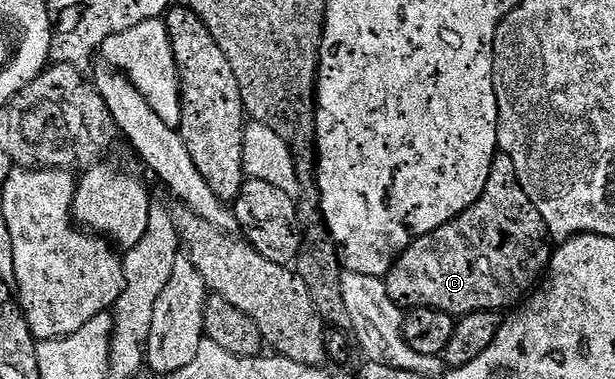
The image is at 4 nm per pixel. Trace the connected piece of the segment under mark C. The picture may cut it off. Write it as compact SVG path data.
M497 151L492 159L490 178L479 198L462 215L438 226L438 230L415 237L412 245L392 263L383 282L390 298L401 310L433 308L453 318L475 312L503 313L515 309L541 283L553 251L546 222L542 214L538 214L534 202L526 198L526 190L522 190L522 182L518 182L514 170L514 161L506 153Z

